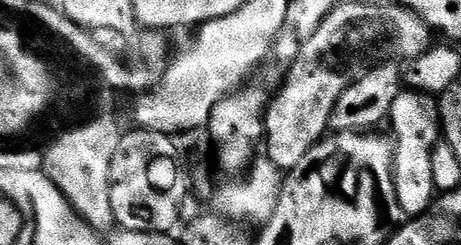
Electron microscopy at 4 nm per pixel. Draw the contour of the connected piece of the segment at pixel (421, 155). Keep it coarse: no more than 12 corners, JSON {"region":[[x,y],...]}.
{"region":[[402,90],[390,125],[401,213],[423,216],[438,193],[432,155],[439,103]]}

